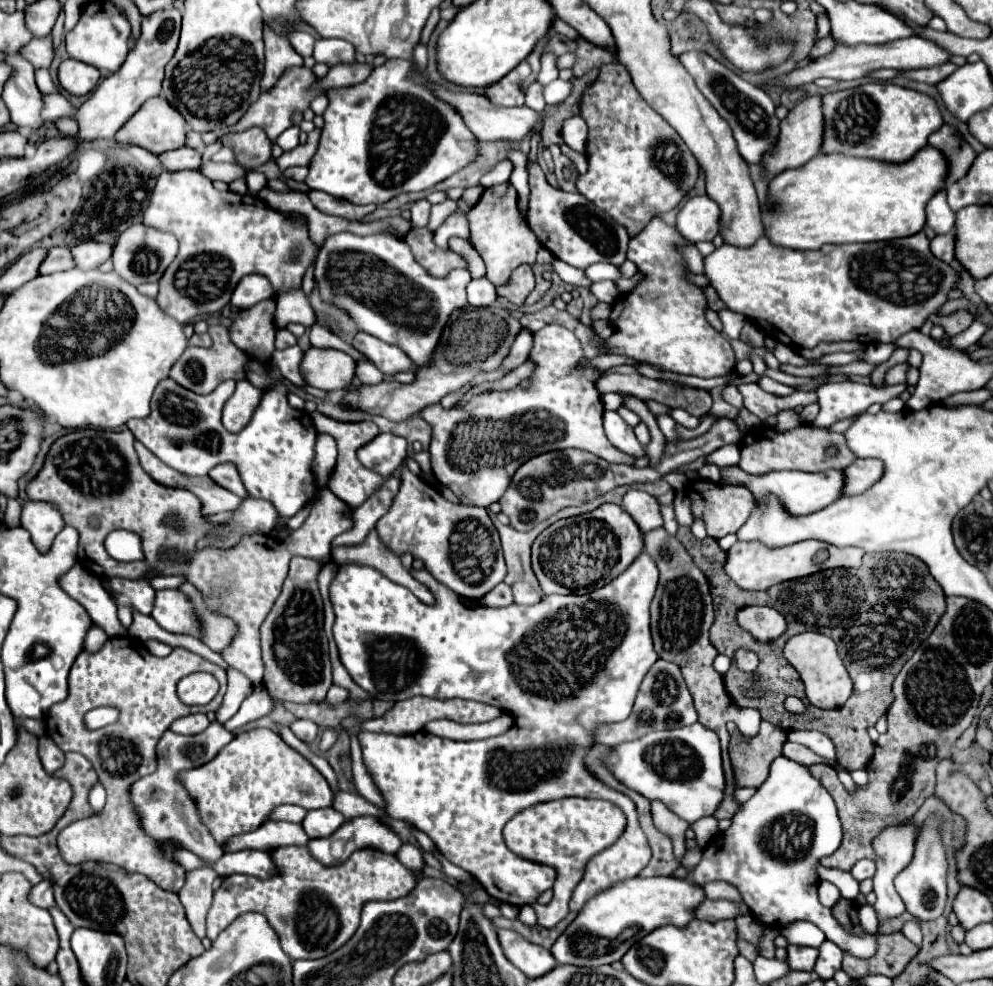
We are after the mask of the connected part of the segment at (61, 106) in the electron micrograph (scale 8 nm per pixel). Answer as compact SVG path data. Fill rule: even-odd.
M43 94L43 120L53 122L61 116L73 116L73 106L61 94Z

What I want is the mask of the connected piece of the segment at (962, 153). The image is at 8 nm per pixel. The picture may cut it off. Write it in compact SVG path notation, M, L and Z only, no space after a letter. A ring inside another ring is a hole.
M943 124L935 134L931 134L929 146L941 150L941 154L949 162L949 174L945 180L947 184L953 184L959 178L963 178L963 174L967 174L969 166L975 160L975 152L971 150L971 146L965 144L959 138L959 134L953 130L953 126L947 126L947 124Z

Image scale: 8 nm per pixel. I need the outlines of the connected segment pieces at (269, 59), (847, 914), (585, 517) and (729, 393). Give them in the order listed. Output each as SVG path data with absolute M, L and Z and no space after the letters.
M263 26L263 40L265 40L265 74L261 80L261 88L271 88L277 78L289 66L301 66L303 58L295 54L289 40L283 34L275 34L271 26Z
M839 898L837 904L831 908L831 912L835 914L835 920L845 928L845 930L851 930L851 934L867 934L863 930L863 926L859 924L859 918L857 918L857 902L855 900L847 900L847 898Z
M601 504L593 512L557 520L531 546L531 564L543 594L589 594L615 580L643 550L643 536L617 504Z
M725 386L723 388L723 400L725 402L729 402L729 404L733 404L735 408L743 408L743 396L737 392L737 388L735 386Z

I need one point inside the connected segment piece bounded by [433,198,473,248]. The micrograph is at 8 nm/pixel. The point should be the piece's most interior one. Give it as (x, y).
(456, 225)

